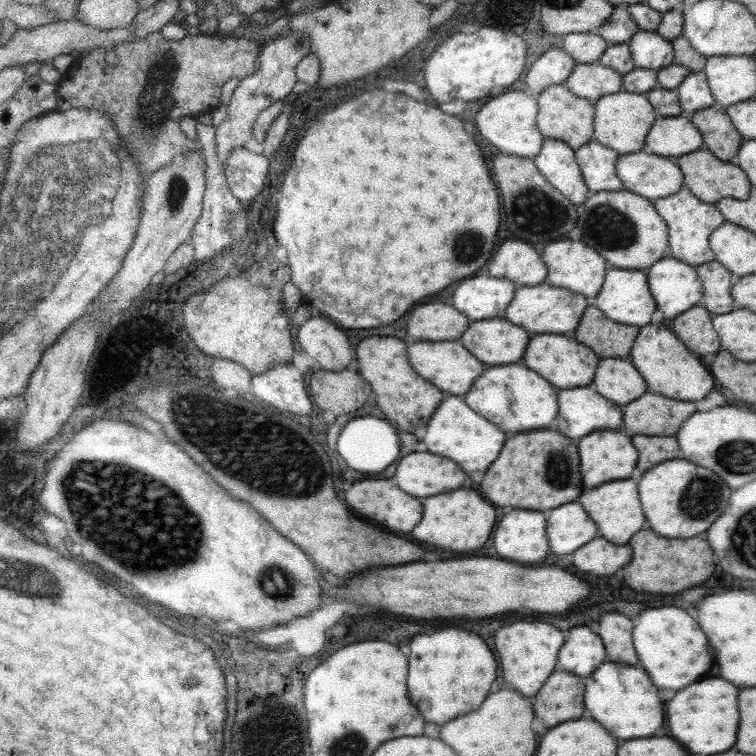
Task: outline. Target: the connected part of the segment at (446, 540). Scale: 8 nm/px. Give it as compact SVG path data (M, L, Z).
M457 488L445 494L425 498L423 518L411 530L411 536L421 542L433 544L437 548L467 552L481 548L485 540L491 536L493 526L495 526L495 508L485 498L481 498L475 490Z

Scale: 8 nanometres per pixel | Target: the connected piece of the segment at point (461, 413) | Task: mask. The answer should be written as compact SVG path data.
M449 396L437 406L431 420L427 422L425 432L427 434L425 434L423 442L427 444L427 452L451 458L465 472L475 472L475 470L485 472L505 442L505 434L495 424L491 424L491 422L483 420L483 416L471 412L471 408L467 408L467 404L463 400L459 400L457 396Z

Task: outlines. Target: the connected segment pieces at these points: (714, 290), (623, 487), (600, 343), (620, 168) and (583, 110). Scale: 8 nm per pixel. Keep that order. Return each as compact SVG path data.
M715 259L695 266L695 270L702 284L702 295L697 305L713 315L731 312L734 308L730 288L734 276Z
M633 478L613 480L613 482L604 482L593 488L587 488L579 494L577 502L583 506L583 510L597 527L599 536L613 544L627 544L629 538L643 529L645 524L643 510L638 500L637 484Z
M589 303L571 337L591 348L599 358L623 359L629 354L638 330L637 326L612 322Z
M645 150L618 155L615 170L623 189L650 201L675 194L684 185L683 173L672 158Z
M563 84L545 87L536 98L538 112L536 126L545 139L562 140L573 150L592 140L594 103L579 98L567 90Z

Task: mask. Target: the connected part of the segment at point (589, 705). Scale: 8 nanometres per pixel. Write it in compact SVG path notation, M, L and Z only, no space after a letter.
M603 661L585 680L583 700L591 718L621 740L653 736L655 730L663 726L663 704L657 696L657 688L651 684L649 676L636 665Z

